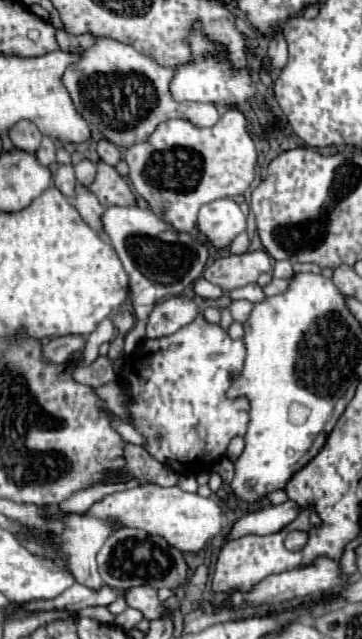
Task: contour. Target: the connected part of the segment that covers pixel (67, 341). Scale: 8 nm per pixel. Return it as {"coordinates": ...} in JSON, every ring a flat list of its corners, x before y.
{"coordinates":[[60,336,52,338,48,344,42,348,42,360,48,364,64,364,72,352,84,348,84,338,82,336]]}

